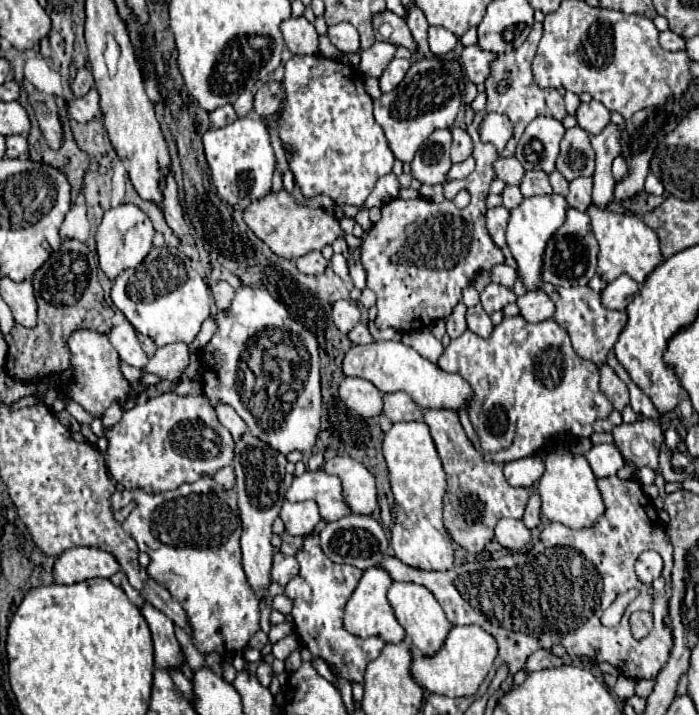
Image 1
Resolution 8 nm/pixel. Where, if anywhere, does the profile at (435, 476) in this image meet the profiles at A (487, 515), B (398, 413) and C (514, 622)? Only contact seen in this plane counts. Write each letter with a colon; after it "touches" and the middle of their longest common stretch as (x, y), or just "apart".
A: touches (446, 481)
B: touches (407, 421)
C: touches (420, 568)

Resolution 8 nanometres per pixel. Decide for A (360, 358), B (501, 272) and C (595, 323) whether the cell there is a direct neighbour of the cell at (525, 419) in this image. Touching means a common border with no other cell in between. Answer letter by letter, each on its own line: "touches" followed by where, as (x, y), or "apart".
A: touches (462, 377)
B: apart
C: touches (571, 343)

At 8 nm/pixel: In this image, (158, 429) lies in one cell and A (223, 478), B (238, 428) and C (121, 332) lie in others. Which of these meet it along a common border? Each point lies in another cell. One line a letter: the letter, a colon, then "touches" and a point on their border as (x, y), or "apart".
A: touches (221, 468)
B: touches (223, 424)
C: apart

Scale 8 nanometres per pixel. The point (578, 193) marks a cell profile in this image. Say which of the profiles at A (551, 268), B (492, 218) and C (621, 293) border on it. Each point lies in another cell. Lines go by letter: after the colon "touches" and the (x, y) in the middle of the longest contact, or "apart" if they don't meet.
A: touches (577, 209)
B: apart
C: apart

